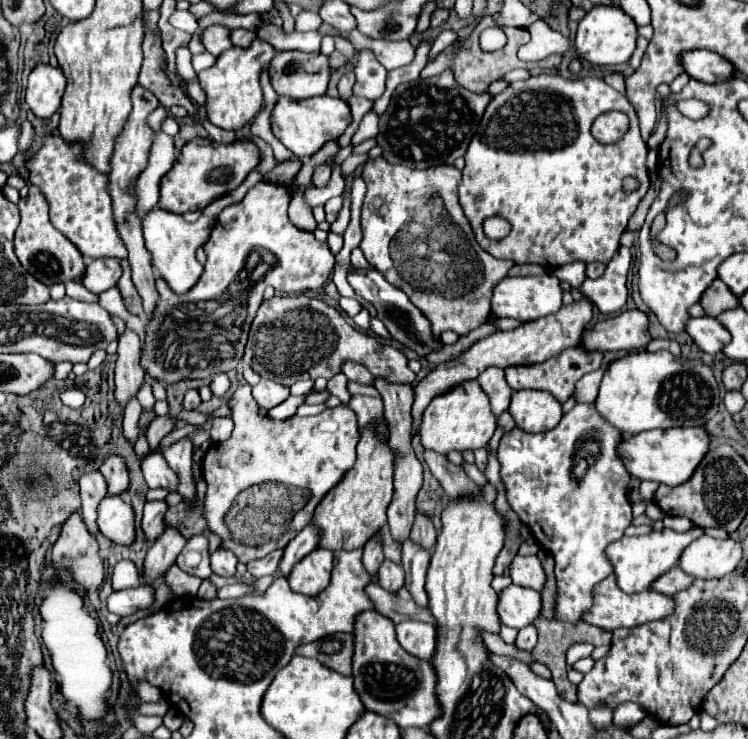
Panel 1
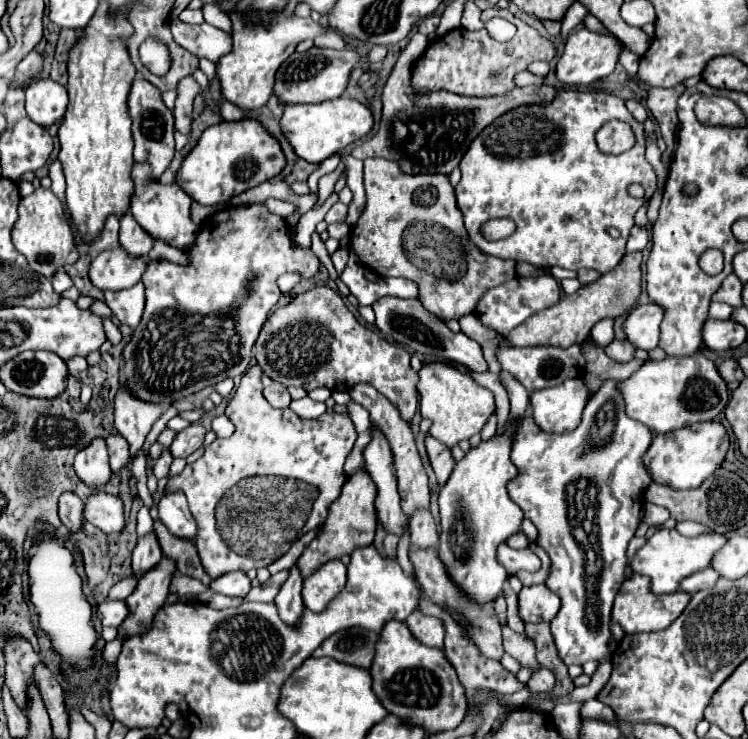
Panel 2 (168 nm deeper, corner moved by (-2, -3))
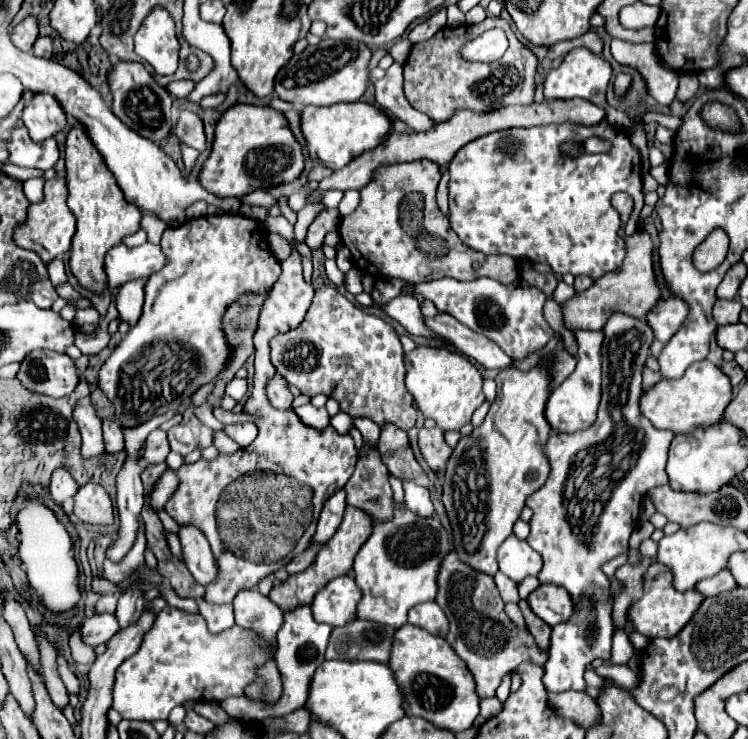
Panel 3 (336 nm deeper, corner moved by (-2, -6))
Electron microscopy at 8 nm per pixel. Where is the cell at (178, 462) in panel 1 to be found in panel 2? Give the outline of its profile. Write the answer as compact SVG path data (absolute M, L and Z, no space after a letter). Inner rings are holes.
M190 425L188 429L180 431L174 439L174 443L170 445L170 453L174 459L180 459L180 457L188 457L192 455L198 447L202 447L204 443L204 435L206 435L206 429L200 427L200 425Z

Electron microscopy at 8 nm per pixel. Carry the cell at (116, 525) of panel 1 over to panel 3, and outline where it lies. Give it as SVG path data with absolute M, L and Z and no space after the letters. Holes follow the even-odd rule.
M84 484L74 496L72 514L88 524L112 524L114 510L112 500L100 484Z

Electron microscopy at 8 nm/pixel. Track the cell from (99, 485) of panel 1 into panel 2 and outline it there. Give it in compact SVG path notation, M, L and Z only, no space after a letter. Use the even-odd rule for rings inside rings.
M94 439L86 449L82 449L76 455L74 469L80 481L86 483L90 489L102 489L112 479L104 439Z

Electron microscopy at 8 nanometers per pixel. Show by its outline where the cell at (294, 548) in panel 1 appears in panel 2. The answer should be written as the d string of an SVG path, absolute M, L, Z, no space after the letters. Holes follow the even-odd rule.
M292 565L288 569L288 579L284 581L284 585L280 587L280 591L276 595L280 619L288 625L294 625L304 609L300 591L302 591L302 575L300 575L300 569L296 565Z

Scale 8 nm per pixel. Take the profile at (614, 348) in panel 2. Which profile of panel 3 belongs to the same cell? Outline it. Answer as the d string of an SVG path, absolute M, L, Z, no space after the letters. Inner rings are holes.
M616 312L608 318L604 326L602 342L602 402L596 422L588 430L572 434L552 432L546 442L546 456L550 460L552 472L546 484L528 496L528 506L532 508L530 536L528 544L542 556L544 566L538 574L540 582L550 582L564 586L574 600L574 614L568 622L556 624L552 628L550 640L550 660L544 664L542 684L546 692L558 694L566 690L584 690L584 670L594 658L610 660L612 648L612 596L610 580L600 570L600 566L624 552L628 552L628 540L634 532L640 516L640 504L650 488L668 484L668 474L664 470L668 446L674 438L668 430L656 430L644 414L640 414L640 394L642 394L642 370L650 356L650 346L654 342L654 330L648 326L646 318L632 318L624 312Z

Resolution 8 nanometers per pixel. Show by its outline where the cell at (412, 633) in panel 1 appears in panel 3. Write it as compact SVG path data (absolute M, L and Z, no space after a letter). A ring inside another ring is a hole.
M422 602L420 606L414 606L408 612L408 622L442 638L448 632L448 620L436 602Z

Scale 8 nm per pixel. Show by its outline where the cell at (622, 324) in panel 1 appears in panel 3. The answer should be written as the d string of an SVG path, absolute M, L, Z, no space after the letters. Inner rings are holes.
M670 296L656 304L656 308L648 314L648 322L656 338L668 342L678 332L686 316L688 316L688 304L678 296Z

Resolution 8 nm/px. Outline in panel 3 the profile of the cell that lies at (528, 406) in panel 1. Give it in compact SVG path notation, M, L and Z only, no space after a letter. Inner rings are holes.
M572 330L574 338L578 342L578 364L576 370L552 390L548 404L546 404L546 420L556 432L578 432L596 420L596 410L600 404L600 382L602 382L602 372L600 372L600 346L604 340L602 332L592 332L592 330Z

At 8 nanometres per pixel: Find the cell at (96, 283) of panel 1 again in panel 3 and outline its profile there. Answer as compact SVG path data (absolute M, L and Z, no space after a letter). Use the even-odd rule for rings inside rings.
M118 244L106 254L106 274L110 288L122 286L134 278L148 278L166 264L164 252L158 244L142 244L128 248Z

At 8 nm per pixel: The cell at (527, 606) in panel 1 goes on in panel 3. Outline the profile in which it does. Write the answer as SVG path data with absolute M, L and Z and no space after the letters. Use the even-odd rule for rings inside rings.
M540 584L528 596L528 604L532 612L550 626L566 622L572 616L572 598L556 584Z

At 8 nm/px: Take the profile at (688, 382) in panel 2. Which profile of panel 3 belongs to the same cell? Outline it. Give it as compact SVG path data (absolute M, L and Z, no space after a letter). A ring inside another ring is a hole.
M702 360L692 364L680 380L660 380L652 388L644 390L640 410L658 430L682 434L692 432L696 428L708 428L720 422L730 400L732 400L732 386L726 374L710 360Z

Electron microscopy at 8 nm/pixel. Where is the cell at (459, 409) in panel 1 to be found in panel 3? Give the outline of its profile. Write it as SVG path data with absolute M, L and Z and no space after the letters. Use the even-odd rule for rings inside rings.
M418 346L404 354L406 388L414 396L418 408L426 418L434 418L442 430L460 430L470 422L472 412L484 402L482 376L478 368L466 358L446 348Z

